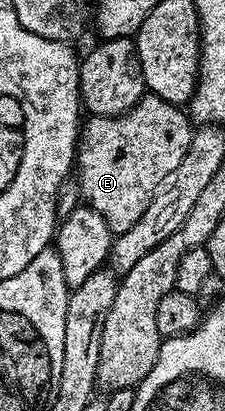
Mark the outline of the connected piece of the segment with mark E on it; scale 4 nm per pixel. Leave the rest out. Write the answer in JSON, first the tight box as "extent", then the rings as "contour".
{"extent":[77,92,193,235],"contour":[[[150,92],[144,93],[142,100],[132,110],[126,110],[112,118],[91,116],[82,123],[77,143],[77,190],[86,205],[105,216],[105,224],[109,224],[112,235],[123,234],[133,228],[141,216],[145,216],[145,208],[149,208],[169,172],[181,164],[181,156],[185,156],[189,148],[192,133],[193,122],[186,109],[180,108],[176,103],[161,100]]]}

